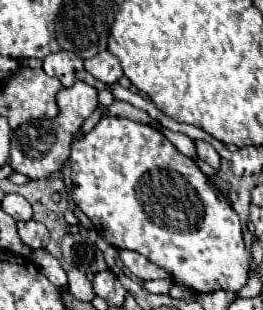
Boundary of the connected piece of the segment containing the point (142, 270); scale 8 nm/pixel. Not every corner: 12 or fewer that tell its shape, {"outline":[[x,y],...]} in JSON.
{"outline":[[118,249],[124,265],[142,281],[170,279],[144,255]]}

